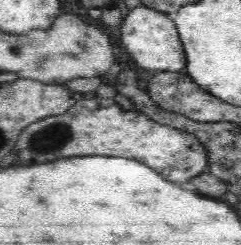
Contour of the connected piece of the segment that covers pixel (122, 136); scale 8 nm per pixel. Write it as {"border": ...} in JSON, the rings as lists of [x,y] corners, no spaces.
{"border":[[[99,96],[80,99],[63,113],[33,121],[22,129],[16,143],[19,157],[25,165],[31,165],[31,161],[55,161],[59,157],[79,153],[103,153],[139,160],[166,181],[175,184],[190,182],[193,177],[208,173],[211,167],[206,142],[194,133],[155,121],[143,107],[123,111],[114,98]]]}

